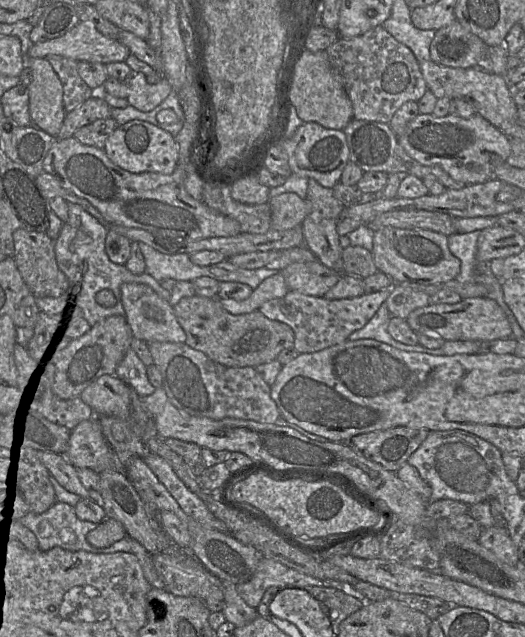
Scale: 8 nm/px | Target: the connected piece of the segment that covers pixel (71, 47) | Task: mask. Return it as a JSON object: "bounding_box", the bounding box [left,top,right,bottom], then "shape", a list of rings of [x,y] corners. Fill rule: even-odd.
{"bounding_box":[26,21,130,64],"shape":[[[79,21],[60,37],[33,44],[26,59],[46,58],[50,55],[108,64],[125,61],[130,51],[119,40],[104,36],[92,23]]]}

